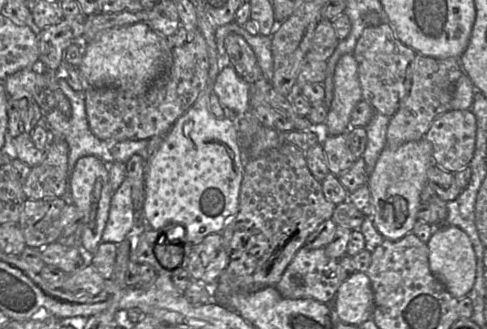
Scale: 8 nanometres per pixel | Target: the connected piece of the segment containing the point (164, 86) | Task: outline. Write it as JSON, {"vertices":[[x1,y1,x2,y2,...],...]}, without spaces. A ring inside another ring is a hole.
{"vertices":[[180,23,177,32,167,37,172,64,141,95,127,93,114,86,87,87,85,109,93,134,102,140,149,140,165,136,176,120,185,114,206,87,209,56,206,41,198,30,188,31]]}

